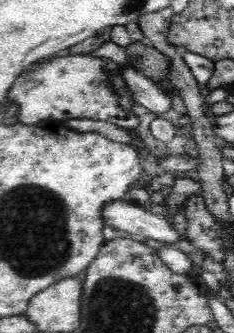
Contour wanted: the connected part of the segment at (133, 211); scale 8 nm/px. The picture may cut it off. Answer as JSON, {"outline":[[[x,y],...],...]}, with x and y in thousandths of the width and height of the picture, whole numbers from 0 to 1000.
{"outline":[[[551,601],[483,604],[440,625],[432,643],[453,676],[560,703],[594,703],[603,718],[654,715],[714,733],[769,724],[786,736],[786,709],[739,685],[722,655],[645,640],[607,616]]]}

